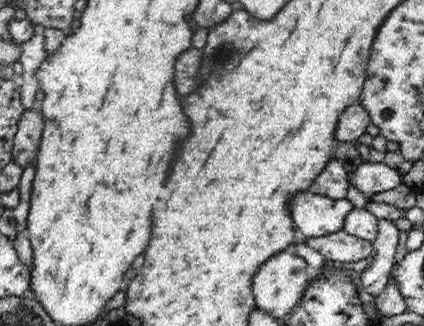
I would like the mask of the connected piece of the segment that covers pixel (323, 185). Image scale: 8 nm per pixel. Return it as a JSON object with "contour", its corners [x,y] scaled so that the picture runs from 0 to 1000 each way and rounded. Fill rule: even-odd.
{"contour":[[[781,485],[726,583],[785,613],[804,613],[818,601],[821,567],[823,552],[818,552],[814,512],[795,488]]]}

